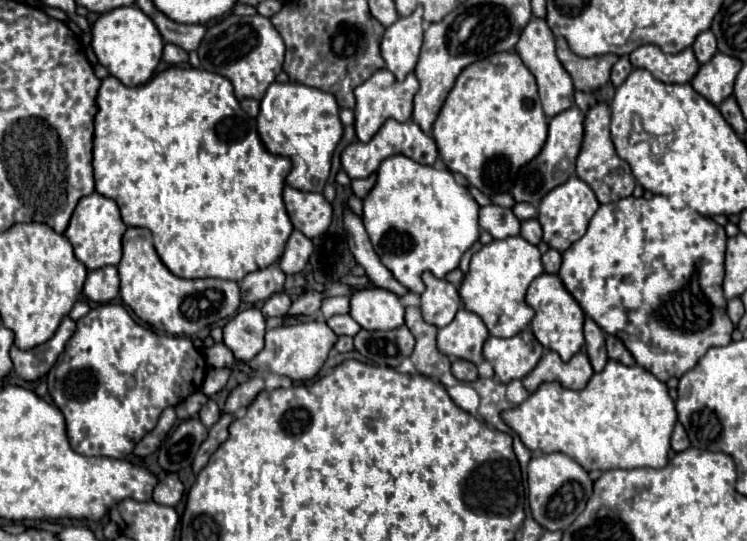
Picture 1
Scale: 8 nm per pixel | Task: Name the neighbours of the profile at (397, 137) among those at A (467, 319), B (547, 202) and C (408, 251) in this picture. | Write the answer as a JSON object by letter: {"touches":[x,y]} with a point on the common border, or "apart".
{"A":"apart","B":"apart","C":{"touches":[407,157]}}

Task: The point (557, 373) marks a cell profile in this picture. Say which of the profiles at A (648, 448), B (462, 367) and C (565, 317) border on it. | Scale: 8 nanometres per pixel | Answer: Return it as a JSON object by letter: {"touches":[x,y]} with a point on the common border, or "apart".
{"A":{"touches":[563,385]},"B":"apart","C":{"touches":[560,357]}}

